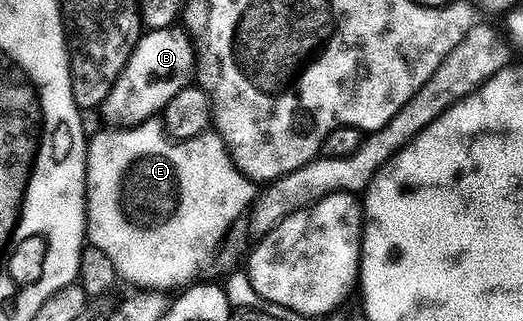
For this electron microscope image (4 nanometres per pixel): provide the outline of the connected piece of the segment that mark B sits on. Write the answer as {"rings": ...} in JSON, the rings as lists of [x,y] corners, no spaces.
{"rings":[[[151,28],[140,37],[135,45],[133,56],[125,68],[125,72],[117,80],[113,92],[103,103],[102,113],[107,113],[110,123],[120,124],[130,128],[141,122],[152,121],[156,116],[162,115],[174,98],[187,87],[190,87],[197,78],[197,42],[190,38],[183,30],[163,30],[164,28]]]}

